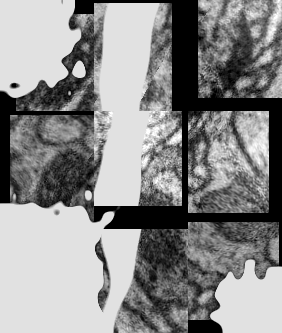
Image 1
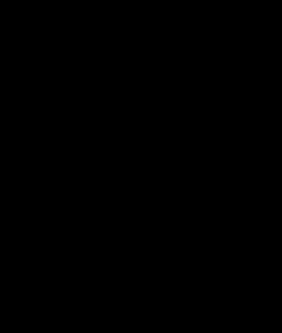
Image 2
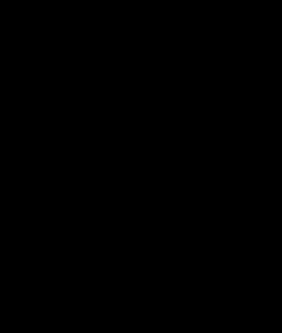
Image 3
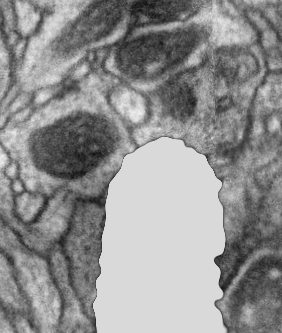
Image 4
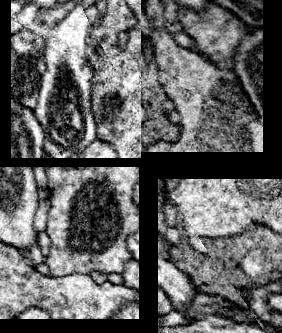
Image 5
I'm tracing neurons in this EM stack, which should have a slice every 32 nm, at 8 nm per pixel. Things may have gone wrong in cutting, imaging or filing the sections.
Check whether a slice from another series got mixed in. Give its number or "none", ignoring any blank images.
none

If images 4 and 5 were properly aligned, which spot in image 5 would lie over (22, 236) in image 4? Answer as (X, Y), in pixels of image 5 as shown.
(180, 323)

